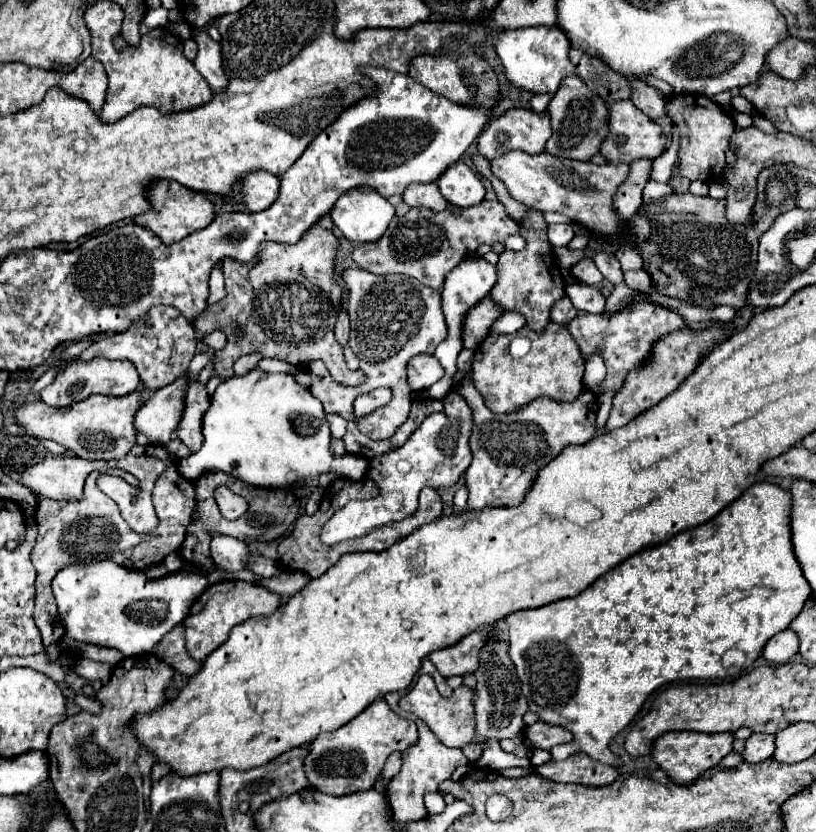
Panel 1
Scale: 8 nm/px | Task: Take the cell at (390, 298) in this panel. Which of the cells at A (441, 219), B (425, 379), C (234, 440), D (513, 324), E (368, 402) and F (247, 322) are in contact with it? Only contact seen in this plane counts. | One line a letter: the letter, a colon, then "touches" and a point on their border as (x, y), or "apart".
A: touches (399, 273)
B: touches (406, 366)
C: touches (317, 400)
D: apart
E: touches (376, 408)
F: touches (335, 380)

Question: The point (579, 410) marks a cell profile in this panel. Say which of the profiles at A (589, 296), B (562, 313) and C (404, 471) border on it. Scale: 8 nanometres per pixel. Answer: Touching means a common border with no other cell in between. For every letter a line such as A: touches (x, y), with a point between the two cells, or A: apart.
A: apart
B: apart
C: touches (471, 426)

